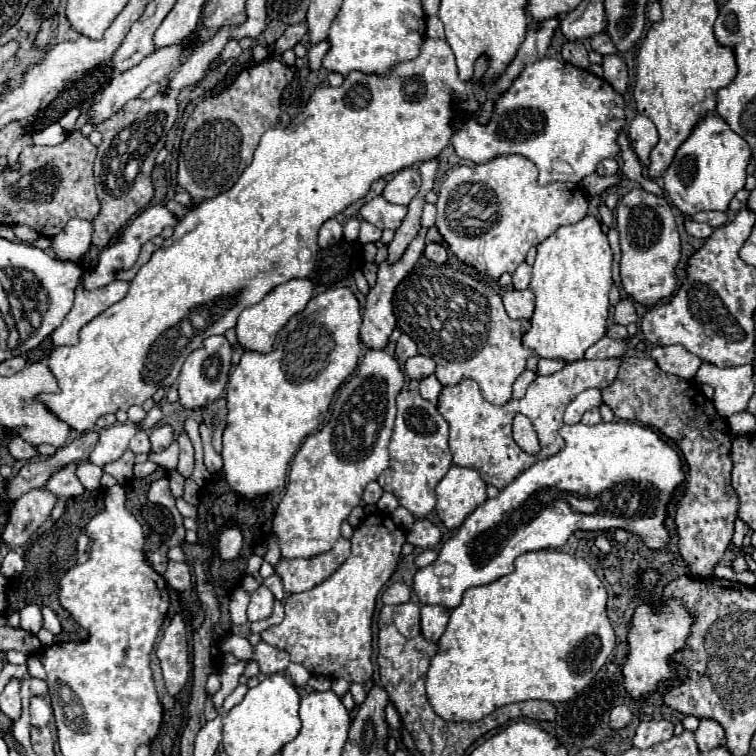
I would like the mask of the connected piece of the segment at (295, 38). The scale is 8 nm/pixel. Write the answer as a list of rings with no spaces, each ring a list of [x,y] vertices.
[[[289,25],[287,29],[285,29],[285,33],[271,45],[271,51],[275,53],[275,55],[281,55],[285,49],[293,49],[299,41],[301,41],[301,37],[307,33],[307,27],[305,25]]]

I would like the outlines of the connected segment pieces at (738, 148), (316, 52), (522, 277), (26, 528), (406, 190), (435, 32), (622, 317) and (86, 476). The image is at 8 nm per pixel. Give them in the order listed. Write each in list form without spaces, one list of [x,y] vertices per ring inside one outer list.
[[[709,115],[693,129],[691,137],[679,147],[671,167],[663,173],[663,189],[667,191],[665,195],[687,217],[693,217],[699,211],[727,211],[735,193],[745,187],[745,167],[749,159],[751,151],[747,141],[741,139],[735,131],[731,131],[719,115]]]
[[[327,41],[317,43],[317,45],[313,45],[313,47],[309,49],[307,59],[309,59],[309,69],[311,69],[311,71],[319,71],[321,61],[323,61],[323,57],[325,57],[327,51],[329,51],[329,43],[327,43]]]
[[[521,263],[513,273],[513,289],[527,289],[529,281],[531,281],[531,267],[527,263]]]
[[[33,489],[25,493],[13,507],[11,517],[1,533],[3,543],[17,547],[23,545],[39,527],[43,521],[49,519],[51,509],[59,501],[57,495],[53,495],[47,489]]]
[[[407,167],[407,169],[401,169],[389,183],[387,187],[383,189],[383,197],[389,201],[389,203],[395,203],[395,205],[407,205],[415,193],[419,191],[419,185],[421,185],[421,177],[419,177],[419,171],[413,169],[413,167]]]
[[[427,17],[427,37],[445,37],[439,17]]]
[[[631,299],[619,301],[619,305],[615,307],[615,323],[621,325],[629,325],[629,323],[637,323],[637,313],[635,313],[635,305]]]
[[[89,461],[79,463],[77,477],[81,479],[81,483],[83,483],[83,487],[85,487],[85,489],[89,489],[89,491],[99,489],[99,479],[101,479],[101,475],[103,475],[101,467],[97,467],[97,465],[89,463]]]

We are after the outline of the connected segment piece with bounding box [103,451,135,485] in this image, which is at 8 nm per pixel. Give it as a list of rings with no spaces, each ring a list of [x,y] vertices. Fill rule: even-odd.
[[[125,451],[125,455],[123,455],[121,459],[105,465],[103,471],[109,473],[109,475],[113,475],[113,477],[117,479],[117,483],[123,485],[123,483],[127,483],[127,481],[131,479],[131,475],[133,475],[133,463],[135,463],[135,453],[133,453],[133,451]]]

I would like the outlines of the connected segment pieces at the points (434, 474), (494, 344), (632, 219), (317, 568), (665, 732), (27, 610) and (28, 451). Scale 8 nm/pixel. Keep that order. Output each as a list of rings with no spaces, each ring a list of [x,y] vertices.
[[[403,389],[397,397],[397,419],[389,445],[391,465],[377,479],[379,485],[393,493],[401,507],[409,509],[415,519],[423,519],[435,509],[435,487],[451,467],[451,451],[447,445],[449,425],[433,403],[423,399],[419,391]]]
[[[423,263],[399,283],[393,307],[399,329],[417,343],[421,355],[429,355],[437,363],[435,375],[443,387],[473,379],[489,403],[505,405],[511,399],[513,383],[525,371],[527,357],[533,355],[523,345],[523,335],[531,325],[513,321],[491,287],[463,271]]]
[[[633,189],[617,205],[615,219],[617,219],[617,231],[619,231],[619,243],[621,243],[619,269],[621,269],[621,283],[623,283],[625,293],[635,303],[645,305],[645,307],[653,307],[661,299],[671,297],[673,291],[675,291],[675,287],[677,287],[675,265],[681,259],[681,239],[679,239],[679,233],[677,233],[675,213],[673,213],[673,207],[669,205],[669,201],[665,197],[651,195],[651,193],[643,191],[643,189]]]
[[[339,537],[339,541],[327,553],[315,555],[311,559],[281,559],[275,571],[281,575],[287,593],[309,591],[339,569],[339,565],[349,557],[349,549],[351,543]]]
[[[659,719],[659,721],[641,721],[637,725],[635,737],[633,737],[633,747],[639,749],[647,749],[655,743],[667,741],[673,737],[673,723],[667,719]]]
[[[25,605],[21,611],[21,629],[25,631],[31,631],[33,635],[41,629],[41,623],[43,623],[43,617],[41,617],[41,609],[37,605]]]
[[[13,437],[7,441],[7,451],[11,457],[15,459],[23,459],[23,461],[29,461],[33,457],[39,457],[39,453],[35,451],[33,445],[29,445],[27,441],[23,441],[21,437]]]

